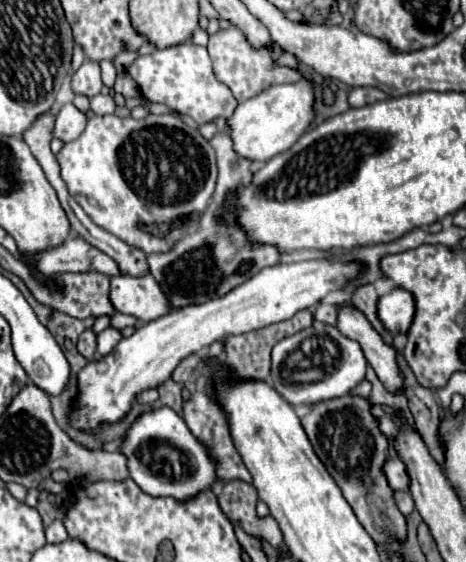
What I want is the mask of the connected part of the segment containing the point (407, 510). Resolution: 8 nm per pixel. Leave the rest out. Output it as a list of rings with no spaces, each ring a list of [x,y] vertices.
[[[396,491],[396,503],[398,503],[398,509],[404,513],[404,515],[410,515],[416,507],[414,507],[414,501],[408,493],[400,493]]]

